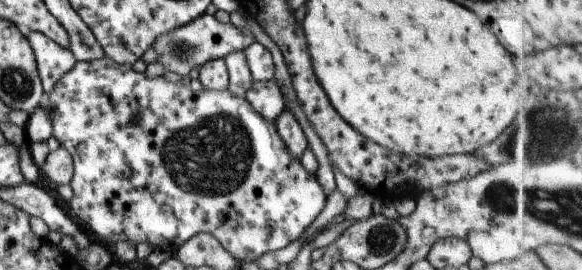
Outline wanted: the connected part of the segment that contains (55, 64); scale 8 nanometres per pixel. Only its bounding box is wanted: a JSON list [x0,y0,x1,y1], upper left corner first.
[22,28,78,97]

